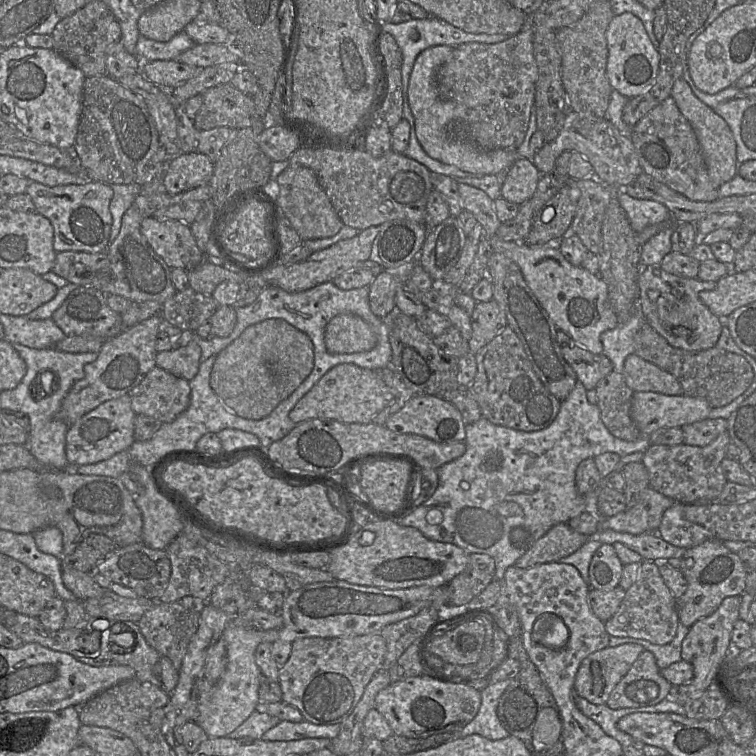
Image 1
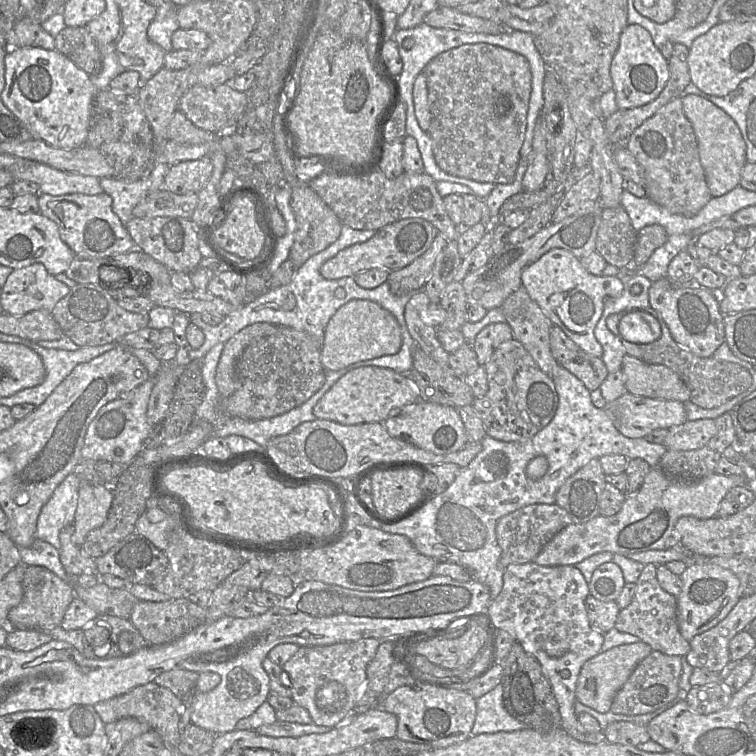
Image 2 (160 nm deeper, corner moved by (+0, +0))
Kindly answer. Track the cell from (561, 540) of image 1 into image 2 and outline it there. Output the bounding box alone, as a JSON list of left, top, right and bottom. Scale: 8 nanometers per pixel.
[534,467,746,566]

